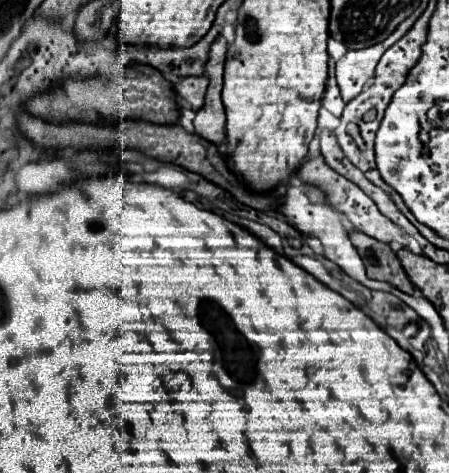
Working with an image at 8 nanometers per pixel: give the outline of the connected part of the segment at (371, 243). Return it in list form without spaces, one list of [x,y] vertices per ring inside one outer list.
[[[358,230],[350,232],[350,240],[352,240],[354,248],[358,250],[360,258],[364,260],[368,278],[388,282],[404,294],[414,292],[414,286],[408,280],[398,256],[392,252],[392,248],[388,244],[378,242],[378,240],[374,240],[374,238],[358,232]]]

